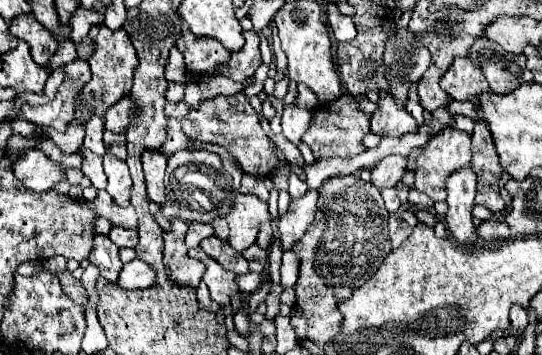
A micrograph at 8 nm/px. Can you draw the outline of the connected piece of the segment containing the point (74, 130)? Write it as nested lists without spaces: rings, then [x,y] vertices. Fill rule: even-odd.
[[[73,123],[67,127],[65,133],[57,133],[55,129],[45,129],[49,131],[49,139],[65,153],[75,153],[81,145],[83,145],[83,137],[85,137],[85,125]]]

